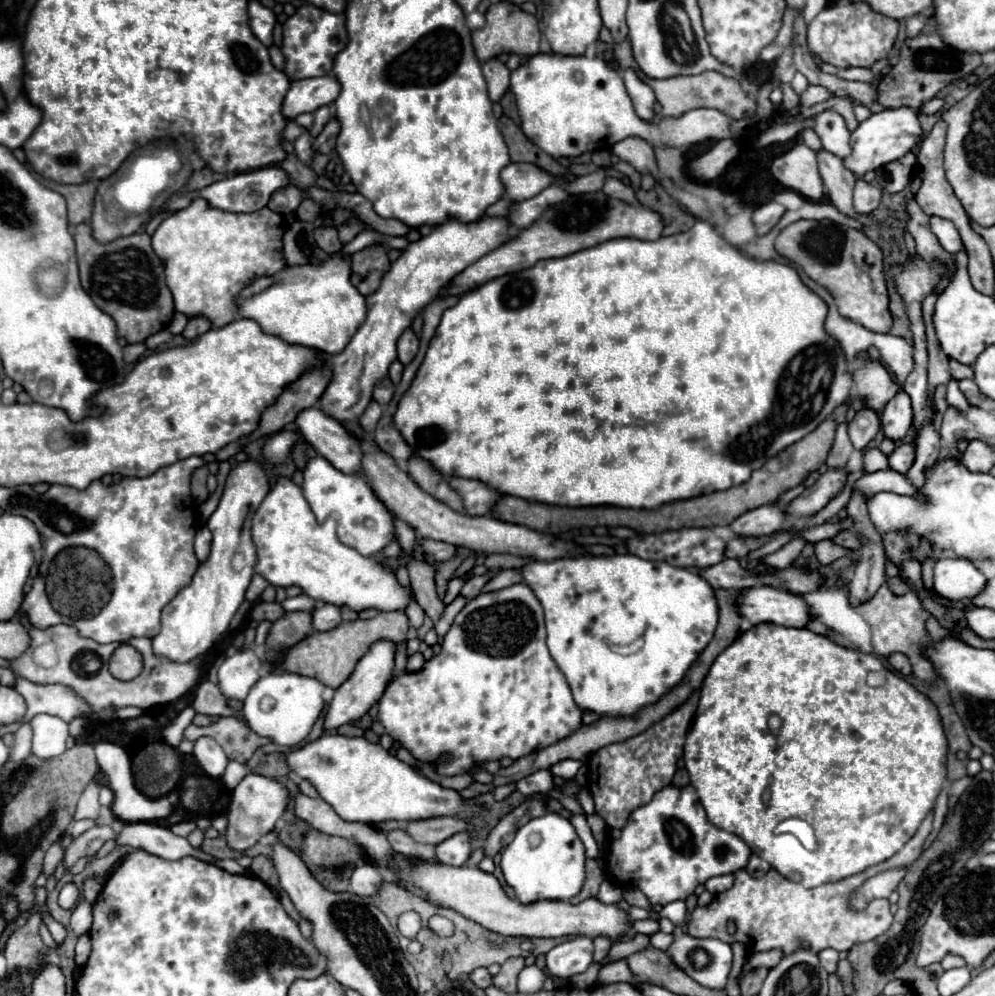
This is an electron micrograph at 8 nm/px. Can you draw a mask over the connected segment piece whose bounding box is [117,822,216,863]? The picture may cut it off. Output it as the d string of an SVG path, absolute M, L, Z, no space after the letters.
M151 822L127 823L117 835L117 845L139 847L151 855L175 861L183 855L199 857L200 860L214 863L215 858L201 850L193 849L185 837L175 835L169 827L161 827Z

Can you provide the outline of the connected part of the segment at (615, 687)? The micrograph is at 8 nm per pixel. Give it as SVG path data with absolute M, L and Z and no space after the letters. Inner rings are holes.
M613 555L613 557L577 557L577 559L555 559L551 563L531 561L521 567L523 583L533 589L545 611L547 625L547 647L557 663L559 671L565 675L575 703L583 711L595 711L599 715L627 715L627 711L637 711L647 703L659 701L671 687L675 687L697 655L711 641L719 609L713 587L699 577L695 571L685 567L671 567L669 563L645 561L635 555ZM643 607L647 617L647 631L639 639L627 645L615 645L607 639L597 639L591 633L591 625L601 615L603 609L629 609Z

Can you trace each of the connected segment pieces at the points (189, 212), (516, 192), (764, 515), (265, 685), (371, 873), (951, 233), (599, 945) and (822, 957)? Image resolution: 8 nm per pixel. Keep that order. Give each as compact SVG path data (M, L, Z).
M197 197L189 207L165 217L151 243L165 265L175 311L187 317L207 315L215 327L223 327L235 319L235 297L251 279L273 275L287 265L281 237L283 217L267 207L255 213L227 213Z
M511 163L501 171L501 181L505 185L505 193L511 201L519 203L535 197L539 191L555 183L551 175L543 175L539 167L531 163Z
M763 505L737 517L729 527L739 537L763 537L781 531L785 525L785 513L777 505Z
M271 671L251 687L241 713L257 735L269 737L277 745L295 747L311 733L313 723L323 711L323 705L325 705L323 687L325 687L323 683L311 677Z
M371 863L357 865L351 873L351 891L359 897L371 897L379 889L379 883L383 883L383 873L379 867Z
M933 215L931 221L929 221L929 227L931 227L931 231L935 233L935 237L939 239L941 247L947 253L957 253L959 249L963 249L963 243L959 239L959 233L957 233L957 229L955 229L955 225L951 221Z
M599 935L599 937L593 939L593 945L595 945L595 961L597 963L601 963L607 957L607 953L609 953L609 949L611 949L613 943L615 941L611 937L607 937L607 935Z
M823 949L823 951L819 951L819 961L827 969L827 973L835 973L835 967L837 967L837 961L839 961L839 953L835 949Z

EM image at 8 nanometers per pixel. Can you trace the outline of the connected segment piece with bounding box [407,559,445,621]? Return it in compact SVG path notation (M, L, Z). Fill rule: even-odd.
M413 559L409 565L409 577L411 577L411 585L413 585L413 591L415 591L415 597L417 597L417 603L423 607L423 611L433 619L437 621L441 615L443 615L443 601L439 601L437 593L435 593L435 571L433 571L433 565L427 565L423 561L417 561Z

